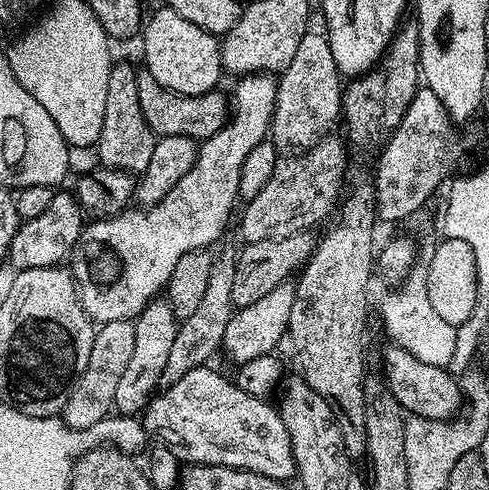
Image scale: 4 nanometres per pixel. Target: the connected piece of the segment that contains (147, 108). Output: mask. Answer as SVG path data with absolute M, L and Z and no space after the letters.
M144 68L137 70L139 84L139 108L143 108L143 116L153 133L166 138L167 136L187 136L194 140L204 140L215 136L219 128L223 128L231 117L231 102L221 95L220 89L212 90L199 96L187 96L179 92L171 92L151 76Z

